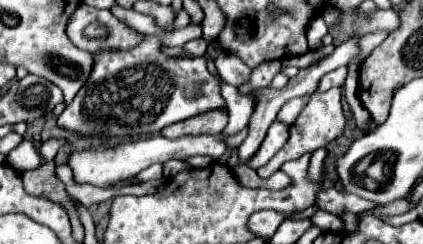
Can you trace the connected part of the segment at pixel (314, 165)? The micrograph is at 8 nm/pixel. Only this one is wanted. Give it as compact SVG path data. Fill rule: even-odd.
M323 147L323 149L317 149L317 153L313 153L313 157L311 157L311 167L309 167L309 177L311 177L313 181L319 179L325 157L327 157L327 149L325 149L325 147Z

